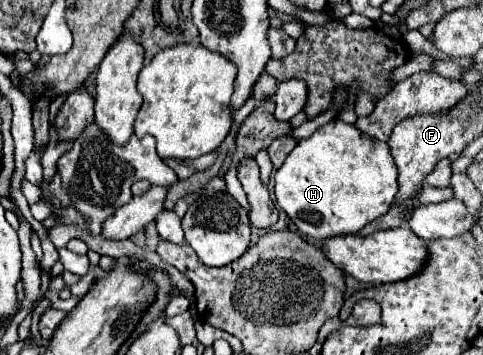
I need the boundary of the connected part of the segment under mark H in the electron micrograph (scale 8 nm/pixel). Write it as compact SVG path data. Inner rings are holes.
M333 119L319 127L311 137L301 139L275 173L277 205L289 215L303 235L317 241L343 233L357 233L367 223L379 219L389 211L397 189L397 167L389 153L389 145L363 135L355 125L343 123L341 119Z

